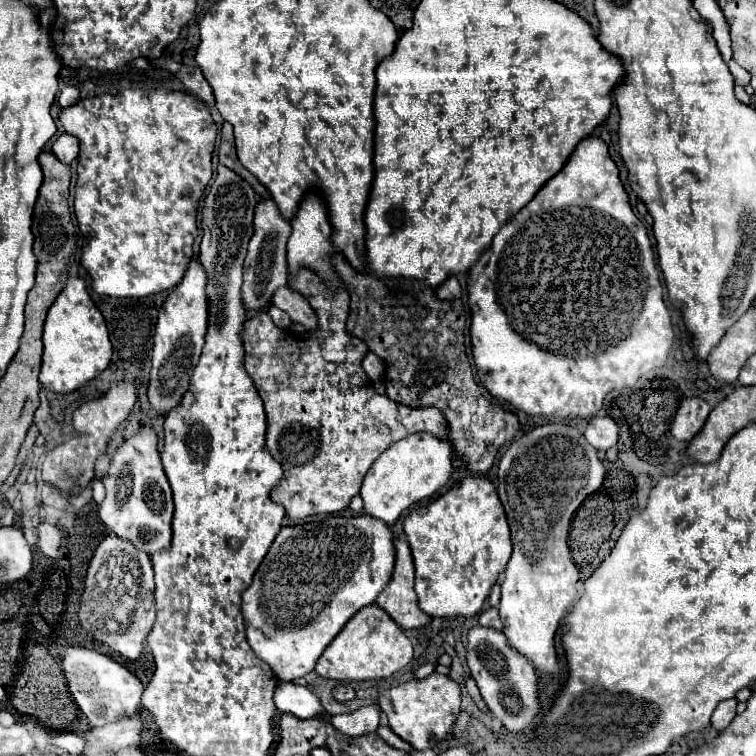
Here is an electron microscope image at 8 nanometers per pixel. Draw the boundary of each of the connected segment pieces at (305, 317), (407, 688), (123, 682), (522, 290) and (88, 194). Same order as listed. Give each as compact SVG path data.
M279 287L279 289L275 289L275 293L273 293L273 305L275 307L279 307L279 309L283 309L283 311L287 311L287 315L293 319L293 321L297 321L297 323L301 323L303 327L307 327L309 331L313 331L315 327L317 327L317 323L315 323L315 313L313 313L313 309L311 309L311 305L307 303L307 299L301 295L301 293L297 293L295 289L291 289L291 287Z
M431 673L421 681L407 681L385 689L379 695L379 707L389 717L389 727L413 749L425 751L445 739L449 727L461 713L461 687L447 675Z
M69 645L63 655L63 675L73 701L93 727L101 727L105 723L135 715L141 707L143 683L125 665L99 651Z
M599 137L583 139L569 157L569 161L565 163L565 167L541 187L535 199L527 203L513 217L513 221L509 221L507 227L503 227L503 231L493 239L491 247L479 255L479 261L475 261L475 265L471 265L469 269L467 295L471 309L471 327L469 327L471 351L479 373L479 381L497 401L505 401L529 415L545 415L553 419L593 417L603 407L603 399L609 391L619 387L631 387L647 371L663 367L673 347L671 315L663 301L663 285L659 281L659 271L655 265L655 255L647 229L633 213L627 191L621 185L617 165L609 157L609 149Z
M125 89L119 95L97 95L97 97L85 97L79 99L69 109L63 109L59 113L59 121L65 127L69 135L79 137L81 141L81 153L79 153L79 165L77 165L77 185L75 185L75 215L79 221L79 229L85 235L85 247L81 255L81 265L87 269L91 277L91 287L99 295L109 297L147 297L165 289L175 287L183 275L185 269L193 257L193 241L197 237L197 205L199 199L213 175L211 171L211 153L215 149L215 137L217 137L217 125L211 117L211 111L207 105L185 91L173 91L173 89Z

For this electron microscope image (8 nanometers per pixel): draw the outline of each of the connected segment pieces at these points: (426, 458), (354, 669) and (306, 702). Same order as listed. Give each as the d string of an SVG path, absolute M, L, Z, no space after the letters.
M431 433L409 435L387 447L385 453L365 473L359 491L363 509L365 513L385 521L387 525L393 525L407 507L437 493L449 481L451 473L451 447L447 445L447 441L441 441Z
M377 605L361 609L351 621L343 627L339 637L323 651L319 657L315 671L325 679L335 681L353 681L353 679L339 679L339 677L361 677L365 679L385 679L403 669L413 657L411 641L399 629L399 625Z
M281 681L273 695L275 707L281 713L291 713L299 719L309 719L323 713L319 699L305 687L299 687L289 681Z

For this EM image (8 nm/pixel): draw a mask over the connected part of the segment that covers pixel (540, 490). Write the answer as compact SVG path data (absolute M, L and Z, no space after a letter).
M547 423L531 429L529 433L523 433L509 445L509 449L499 461L497 489L513 535L513 555L505 571L505 579L501 583L499 615L509 643L519 653L523 653L537 669L549 675L557 675L559 671L553 639L555 631L577 597L577 567L571 561L571 551L567 545L569 525L573 513L581 507L581 503L603 485L603 477L605 467L597 457L597 449L587 443L583 433L575 425L567 423Z

